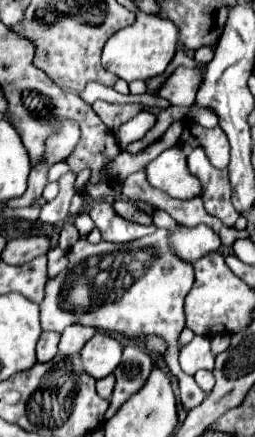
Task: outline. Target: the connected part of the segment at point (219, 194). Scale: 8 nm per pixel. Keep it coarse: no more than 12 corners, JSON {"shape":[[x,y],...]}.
{"shape":[[203,148],[187,158],[203,184],[205,210],[225,226],[239,212],[231,204],[227,168],[211,166]]}

